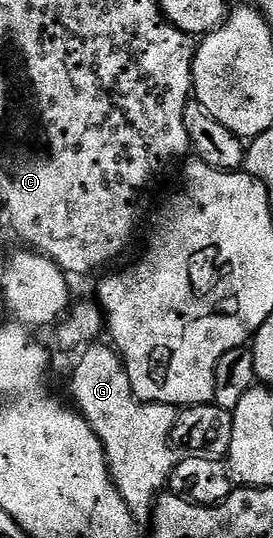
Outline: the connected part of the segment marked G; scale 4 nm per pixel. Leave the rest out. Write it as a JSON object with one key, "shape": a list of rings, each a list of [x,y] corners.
{"shape":[[[96,341],[82,348],[83,360],[71,375],[71,395],[79,414],[103,442],[111,479],[129,505],[133,517],[136,521],[147,521],[157,496],[168,486],[171,470],[177,462],[170,440],[177,411],[168,403],[139,402],[131,388],[123,358],[104,343]]]}

